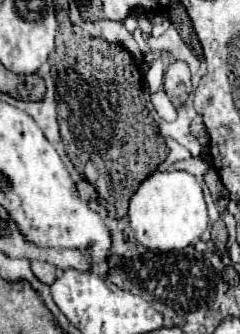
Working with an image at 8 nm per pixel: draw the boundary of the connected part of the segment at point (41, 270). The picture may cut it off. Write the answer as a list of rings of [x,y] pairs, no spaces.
[[[32,262],[32,272],[34,272],[34,276],[36,276],[40,282],[44,282],[44,284],[48,284],[48,286],[56,280],[56,268],[50,266],[48,262]]]

